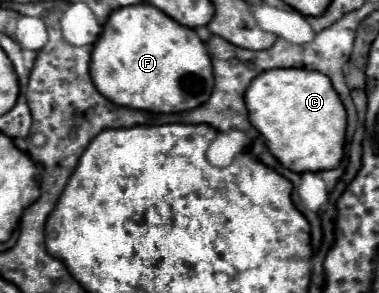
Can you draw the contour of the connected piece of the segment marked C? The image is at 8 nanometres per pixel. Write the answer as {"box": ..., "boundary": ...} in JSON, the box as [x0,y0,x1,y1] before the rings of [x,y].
{"box":[246,69,346,171],"boundary":[[[270,69],[248,87],[246,107],[250,123],[264,137],[268,151],[290,171],[326,171],[340,165],[346,139],[346,111],[330,79],[308,69]]]}

